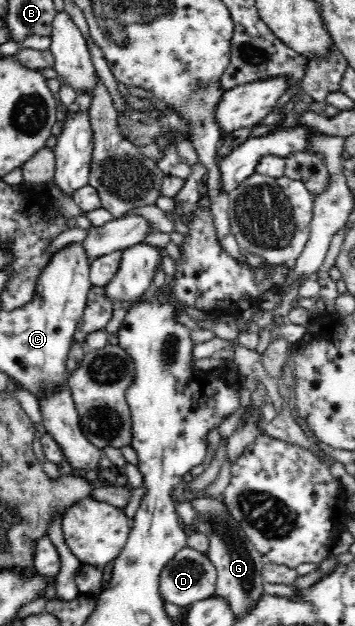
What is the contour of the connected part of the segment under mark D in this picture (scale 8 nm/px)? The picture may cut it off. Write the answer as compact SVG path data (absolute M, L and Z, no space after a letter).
M182 548L172 559L165 563L158 576L157 590L164 604L175 604L175 606L189 606L194 602L209 599L215 596L217 573L213 563L201 553L192 548Z

